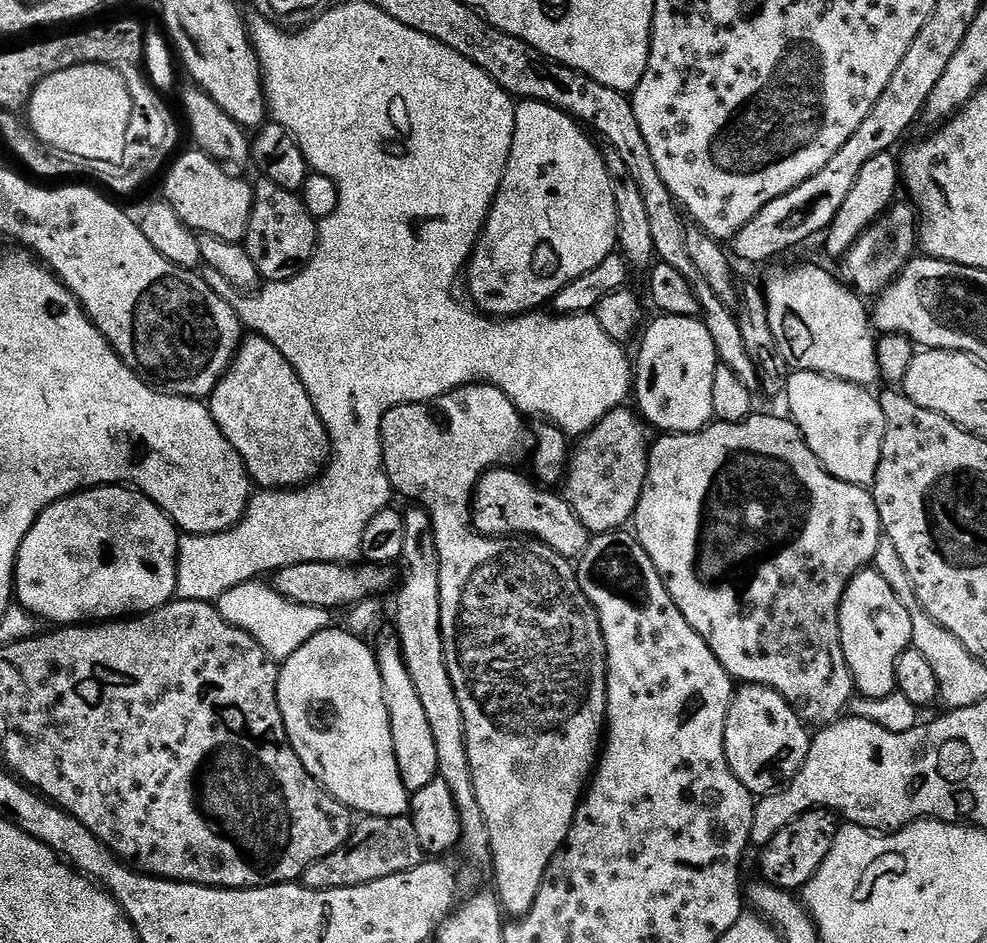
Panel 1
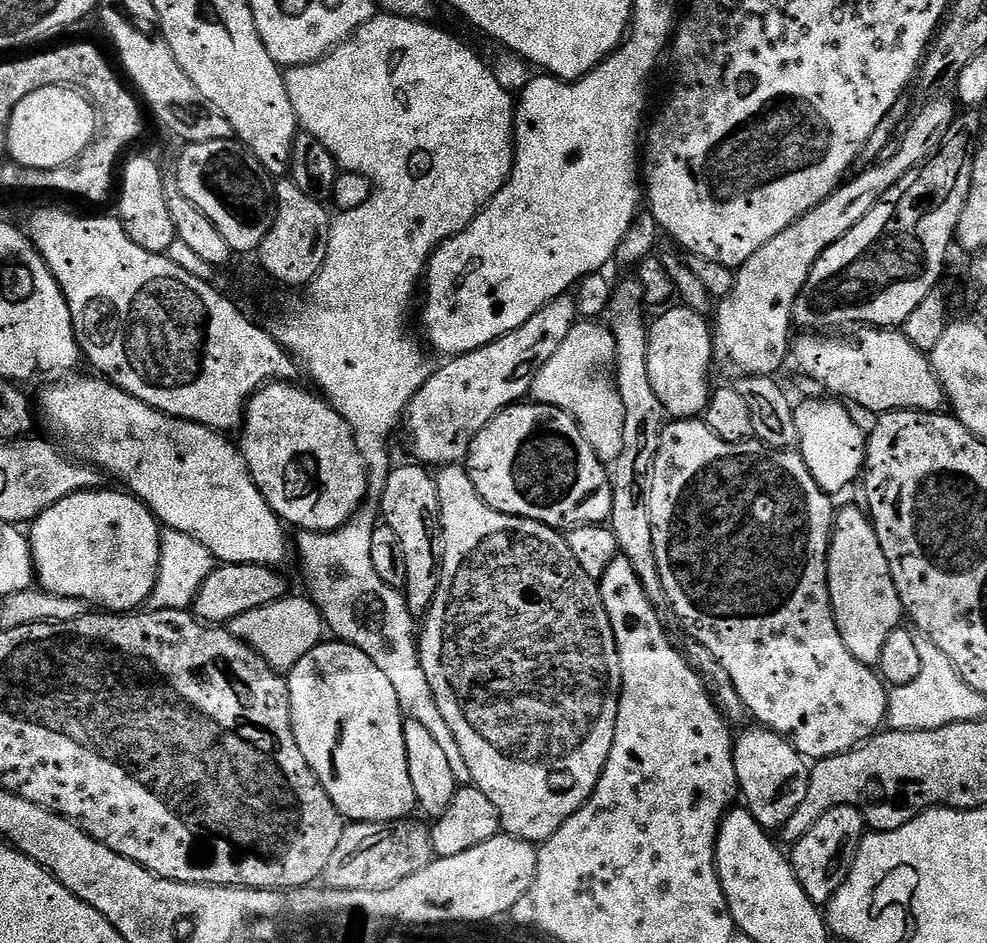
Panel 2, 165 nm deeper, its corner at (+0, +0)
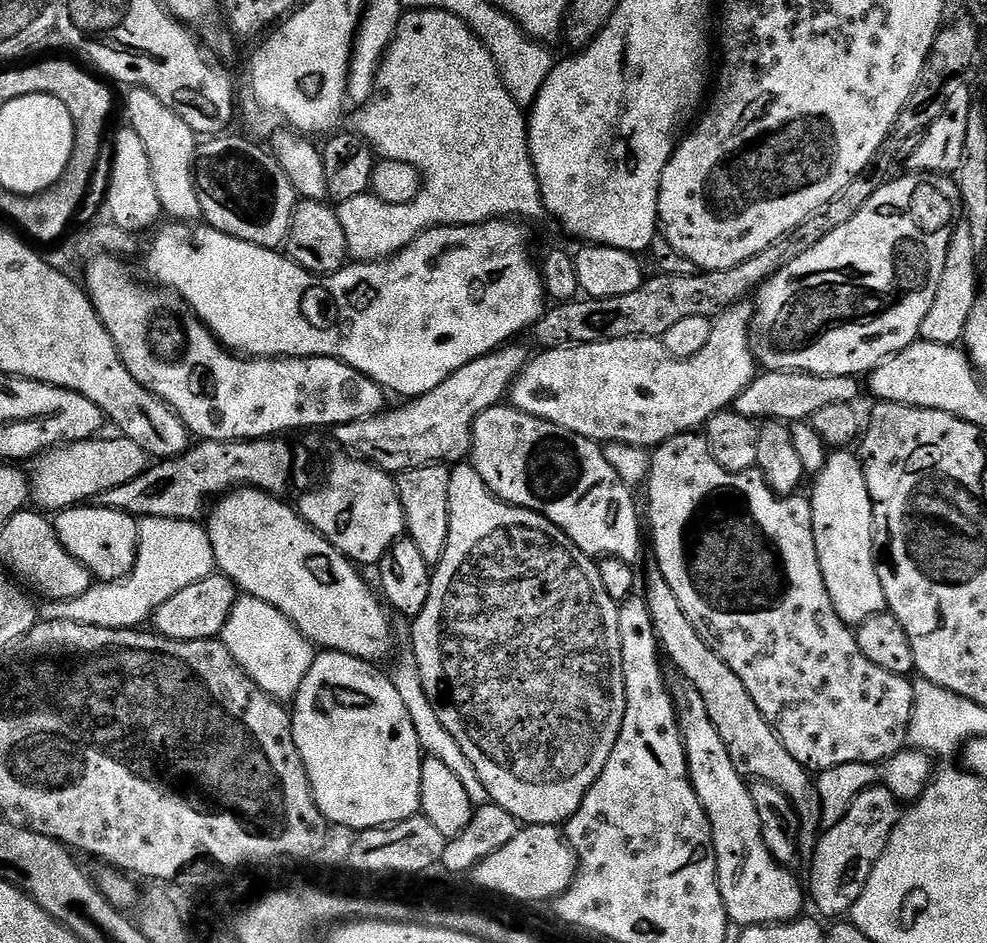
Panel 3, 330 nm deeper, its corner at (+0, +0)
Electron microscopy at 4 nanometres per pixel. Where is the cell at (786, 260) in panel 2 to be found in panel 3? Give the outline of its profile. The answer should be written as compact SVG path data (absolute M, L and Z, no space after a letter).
M748 302L730 306L730 310L723 312L723 314L714 321L712 333L710 334L710 342L706 342L706 346L702 350L698 350L698 354L694 354L688 360L677 360L676 357L666 351L663 343L661 343L659 339L651 336L643 336L642 338L622 338L621 340L611 340L610 342L583 344L577 348L549 348L541 351L539 354L536 354L540 356L533 355L531 359L529 359L528 365L520 372L520 377L512 383L510 393L511 407L522 410L531 416L542 418L546 422L554 422L554 426L562 426L562 430L570 430L582 438L596 441L596 443L601 446L625 444L628 448L647 448L649 450L655 450L678 434L703 429L705 425L707 425L710 417L725 411L729 406L735 405L738 394L742 394L742 390L746 390L746 386L750 386L750 382L756 379L758 375L758 365L756 363L756 356L752 353L750 347L753 311L753 305Z

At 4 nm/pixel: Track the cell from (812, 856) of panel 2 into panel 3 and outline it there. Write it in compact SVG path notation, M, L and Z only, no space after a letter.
M873 786L852 803L850 810L846 810L844 817L833 828L827 829L817 839L810 856L812 873L808 876L808 884L806 880L806 888L811 903L812 900L816 903L816 908L822 915L844 918L851 913L854 902L858 902L862 890L866 890L866 882L878 858L882 858L901 815L901 801L887 788Z

